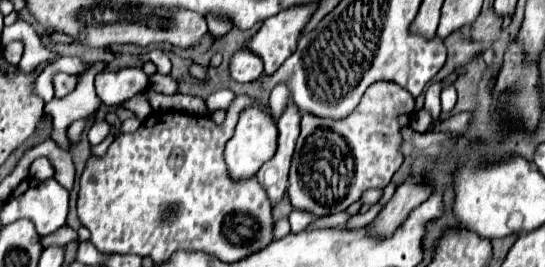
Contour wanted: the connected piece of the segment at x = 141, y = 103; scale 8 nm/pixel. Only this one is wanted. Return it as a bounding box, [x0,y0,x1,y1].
[122,88,152,120]

